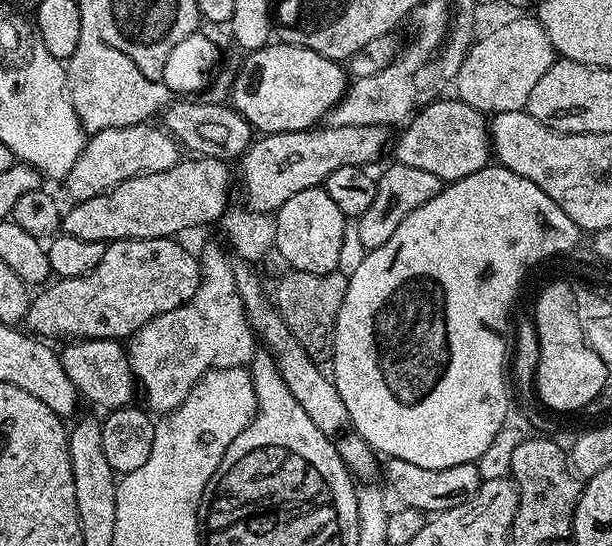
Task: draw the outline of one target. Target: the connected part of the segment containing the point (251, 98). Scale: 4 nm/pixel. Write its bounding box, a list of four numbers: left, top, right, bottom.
[232,43,348,134]

